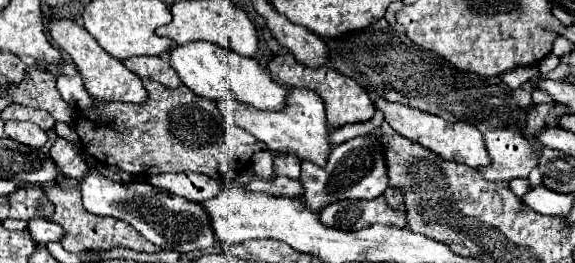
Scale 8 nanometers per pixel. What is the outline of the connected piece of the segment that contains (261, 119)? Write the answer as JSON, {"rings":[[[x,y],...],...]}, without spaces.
{"rings":[[[293,88],[289,94],[289,100],[287,100],[287,110],[281,110],[281,112],[263,112],[263,110],[257,110],[249,104],[235,102],[235,100],[221,100],[217,104],[219,104],[225,120],[229,120],[229,122],[237,124],[239,128],[247,130],[249,134],[253,134],[271,152],[277,152],[277,154],[293,152],[299,160],[309,160],[317,166],[325,166],[325,162],[333,150],[333,144],[329,140],[329,128],[325,124],[325,106],[323,106],[323,100],[315,92],[309,92],[303,88]]]}

